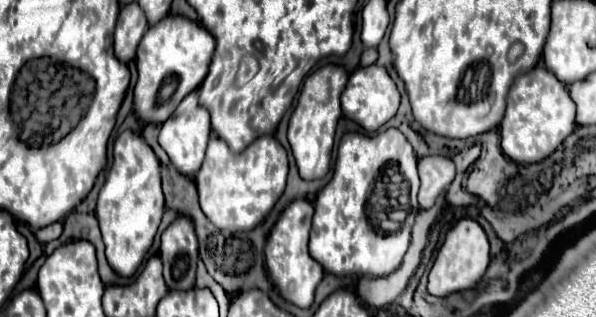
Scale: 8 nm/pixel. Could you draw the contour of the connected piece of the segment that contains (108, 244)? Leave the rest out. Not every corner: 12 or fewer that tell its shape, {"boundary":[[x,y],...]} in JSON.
{"boundary":[[133,131],[113,145],[97,219],[109,265],[129,277],[165,199],[159,159]]}

